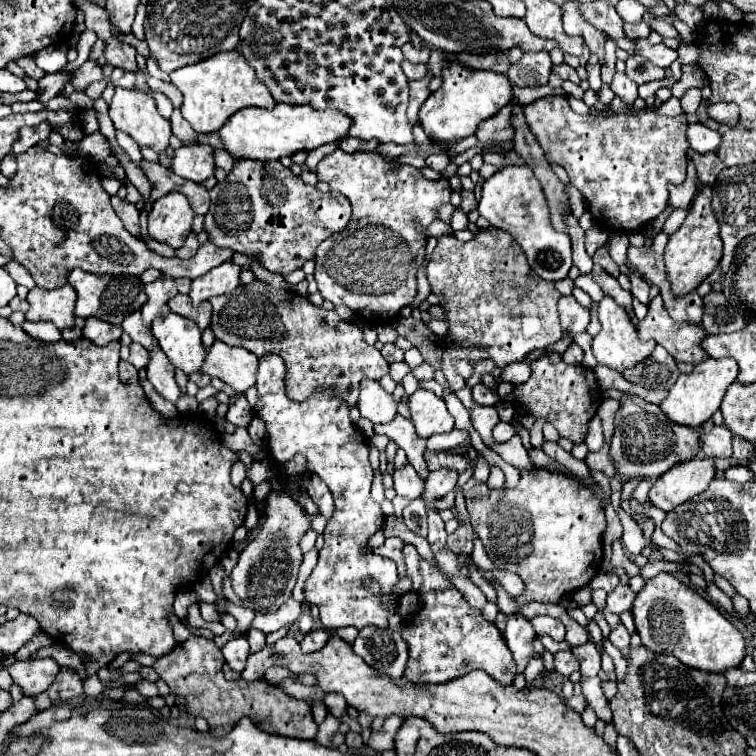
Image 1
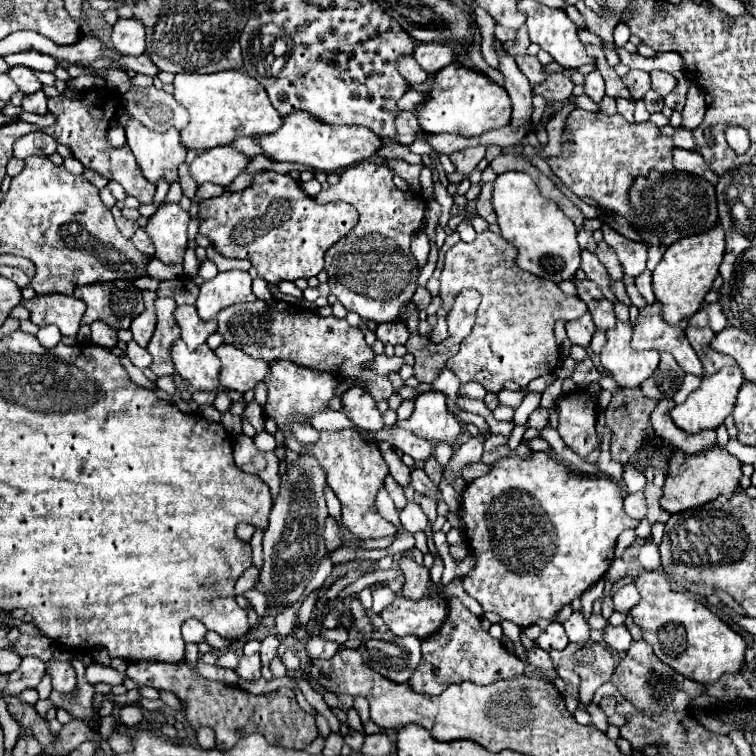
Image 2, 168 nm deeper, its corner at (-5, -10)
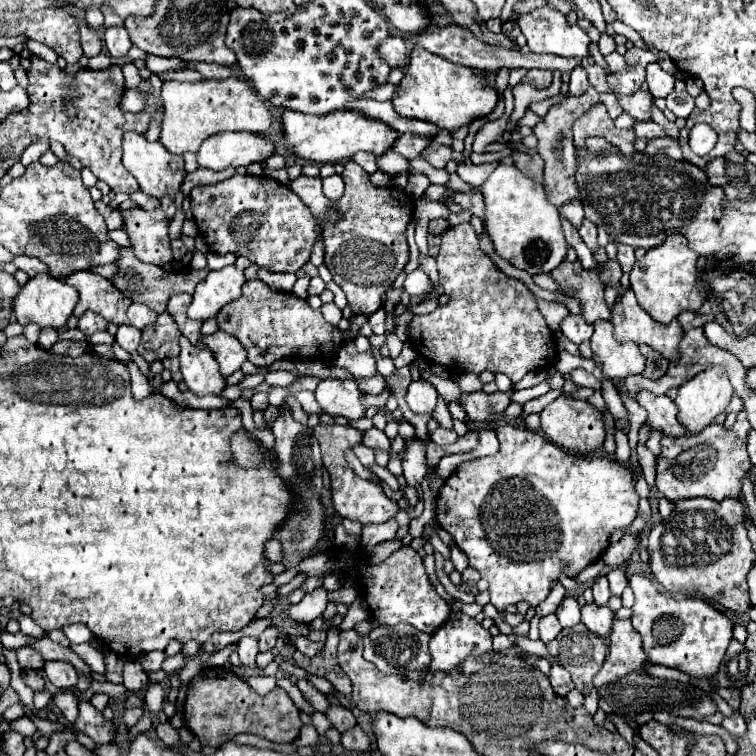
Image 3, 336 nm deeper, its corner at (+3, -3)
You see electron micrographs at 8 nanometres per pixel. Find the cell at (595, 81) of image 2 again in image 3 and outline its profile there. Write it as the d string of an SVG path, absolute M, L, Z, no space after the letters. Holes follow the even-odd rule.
M576 66L570 74L570 94L572 96L580 96L584 94L586 90L590 88L590 82L588 82L588 72L584 66Z

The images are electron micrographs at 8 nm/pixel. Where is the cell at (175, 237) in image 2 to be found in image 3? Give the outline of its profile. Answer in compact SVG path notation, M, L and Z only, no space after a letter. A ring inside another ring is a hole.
M132 208L124 212L124 228L130 236L134 254L142 262L164 266L172 262L170 248L170 220L162 208L146 212L142 208Z

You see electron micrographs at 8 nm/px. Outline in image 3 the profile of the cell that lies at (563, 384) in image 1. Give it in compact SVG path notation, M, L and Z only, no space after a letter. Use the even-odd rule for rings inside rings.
M558 396L552 404L548 404L542 410L542 430L544 434L558 444L560 448L572 452L572 454L590 454L596 448L602 446L606 438L606 426L604 426L604 416L598 412L590 402L578 402L566 396Z

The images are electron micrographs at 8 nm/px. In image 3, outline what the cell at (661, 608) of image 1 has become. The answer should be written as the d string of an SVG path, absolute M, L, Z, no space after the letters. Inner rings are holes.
M644 572L632 574L628 578L628 586L636 596L632 606L632 626L640 632L644 652L650 662L682 670L688 676L712 678L718 672L732 640L732 622L700 598L674 598L672 594L658 592L654 582Z

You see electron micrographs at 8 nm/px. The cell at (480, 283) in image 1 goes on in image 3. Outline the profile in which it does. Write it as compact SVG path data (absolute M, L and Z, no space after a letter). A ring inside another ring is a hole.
M470 222L450 226L442 234L442 244L440 244L440 254L436 258L438 262L438 274L440 274L440 284L444 292L450 296L450 302L446 306L436 308L432 314L418 316L410 322L412 330L412 342L418 348L418 354L424 356L430 362L436 362L444 366L452 374L464 374L464 372L474 372L482 374L484 370L490 372L504 372L510 376L510 380L516 384L522 380L528 372L540 370L544 366L550 366L556 360L556 342L554 336L540 314L536 300L532 292L526 288L524 282L508 278L478 246L478 236L472 228Z

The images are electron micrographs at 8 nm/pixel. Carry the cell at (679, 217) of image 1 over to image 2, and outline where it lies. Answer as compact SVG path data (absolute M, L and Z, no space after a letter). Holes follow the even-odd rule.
M652 245L652 247L648 247L648 269L650 269L650 271L660 263L664 249L666 249L666 247L662 247L662 245Z

